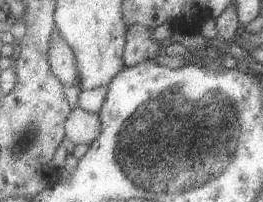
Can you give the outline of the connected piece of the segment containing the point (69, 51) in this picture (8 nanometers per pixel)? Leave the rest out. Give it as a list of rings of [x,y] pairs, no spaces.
[[[57,29],[51,38],[50,61],[58,77],[67,84],[81,85],[81,70],[73,45],[65,38],[61,29]]]

